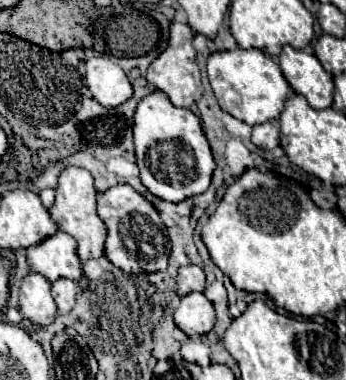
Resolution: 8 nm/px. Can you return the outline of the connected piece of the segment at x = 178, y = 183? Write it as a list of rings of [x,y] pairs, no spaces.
[[[155,89],[143,97],[135,109],[133,137],[141,181],[153,195],[179,203],[207,191],[215,171],[215,161],[201,121],[191,109],[175,107],[163,91]]]

